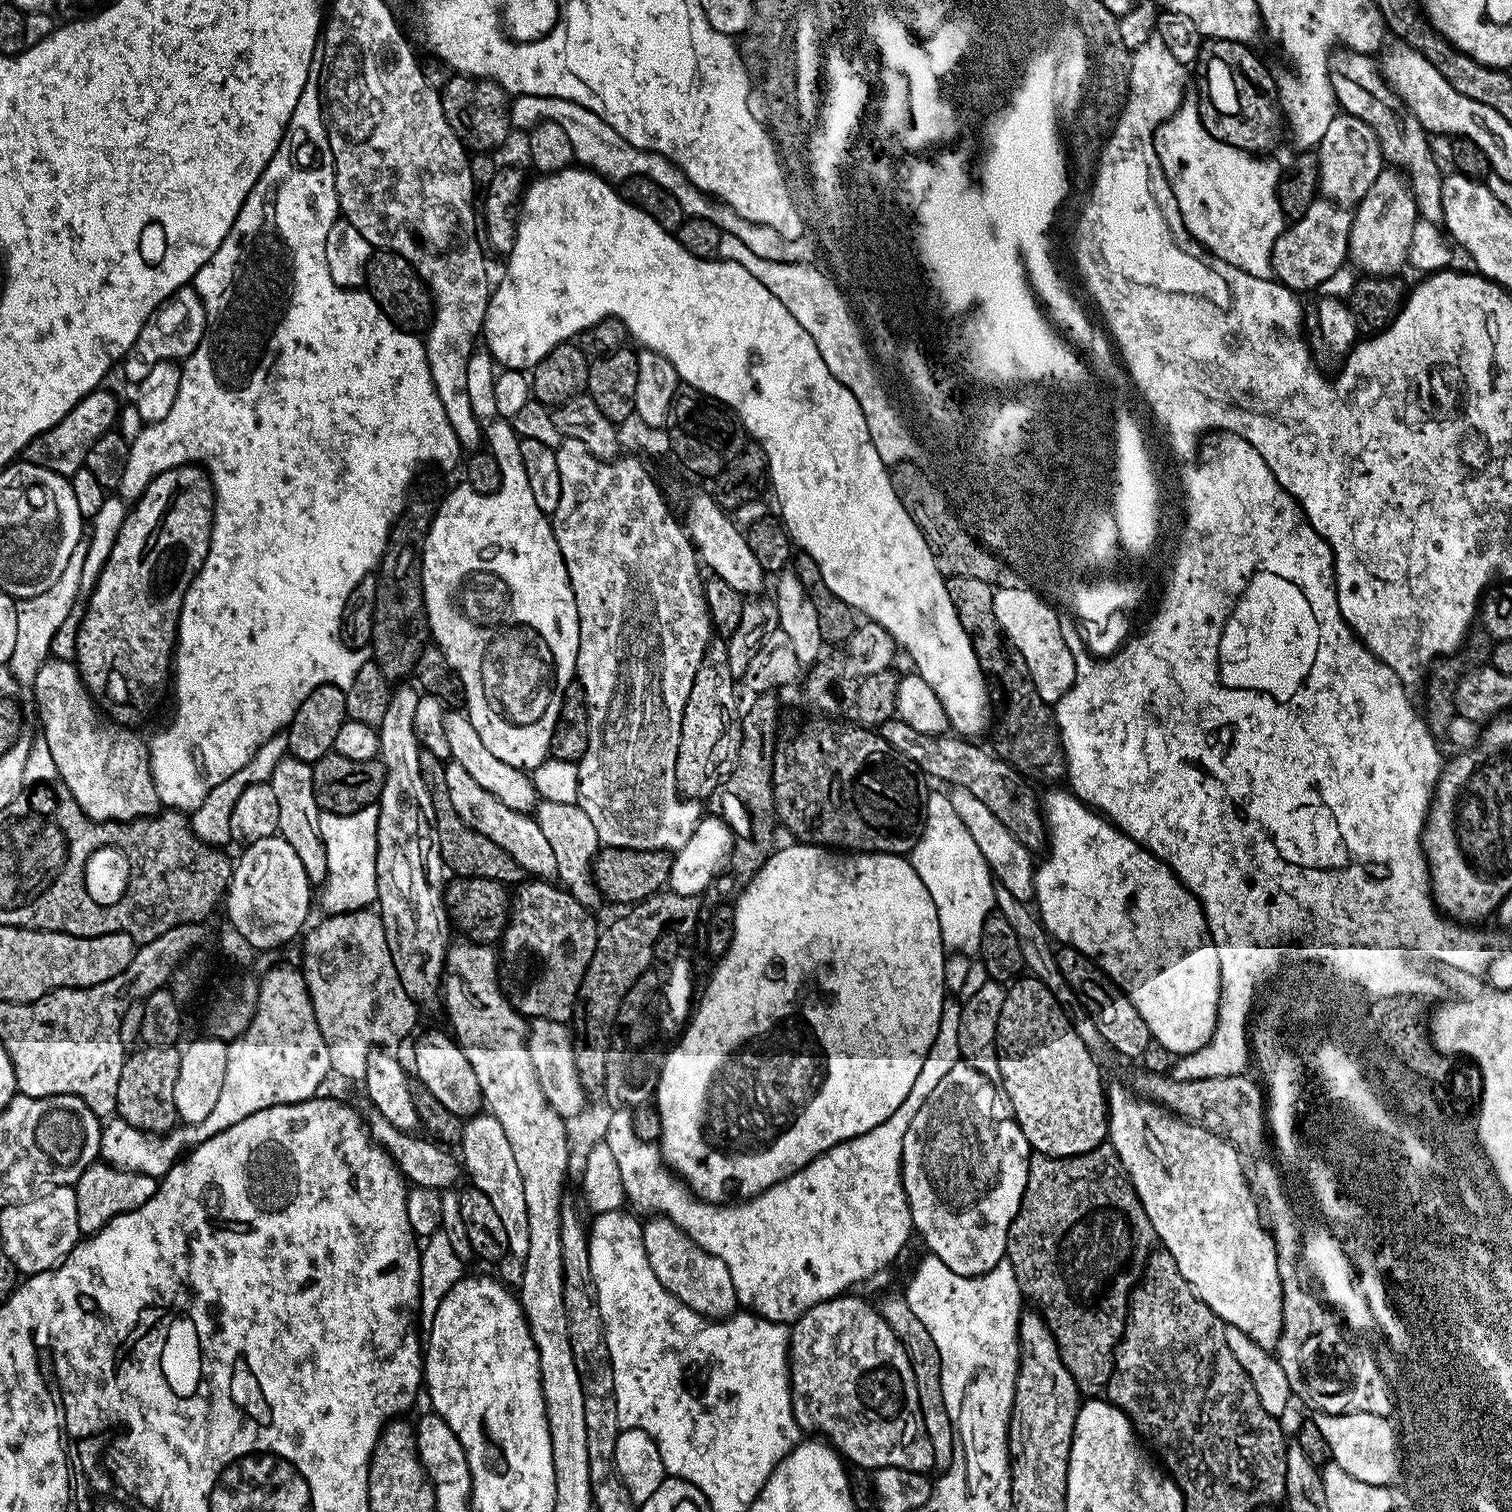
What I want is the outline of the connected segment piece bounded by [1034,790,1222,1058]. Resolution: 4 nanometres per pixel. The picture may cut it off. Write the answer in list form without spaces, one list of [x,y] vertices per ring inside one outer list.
[[[1063,791],[1048,792],[1045,796],[1042,796],[1042,815],[1046,825],[1048,857],[1041,864],[1039,861],[1038,867],[1034,872],[1034,908],[1040,917],[1040,923],[1043,924],[1044,929],[1048,931],[1053,941],[1074,948],[1076,951],[1081,952],[1082,955],[1089,956],[1090,959],[1096,961],[1096,967],[1107,974],[1109,981],[1117,984],[1128,995],[1126,997],[1127,1003],[1132,1004],[1136,1013],[1144,1019],[1148,1027],[1148,1036],[1155,1043],[1166,1046],[1166,1050],[1170,1050],[1173,1057],[1176,1058],[1202,1050],[1211,1042],[1212,1033],[1216,1028],[1219,1004],[1222,999],[1220,991],[1220,962],[1216,959],[1216,947],[1206,939],[1208,936],[1208,919],[1204,917],[1202,906],[1196,895],[1154,853],[1148,851],[1141,844],[1135,844],[1115,824],[1109,822],[1103,815],[1090,810],[1089,805],[1072,795],[1071,791]]]

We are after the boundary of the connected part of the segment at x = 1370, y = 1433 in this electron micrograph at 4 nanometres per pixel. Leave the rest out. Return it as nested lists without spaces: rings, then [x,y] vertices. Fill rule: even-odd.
[[[1342,1414],[1341,1416],[1315,1417],[1318,1430],[1322,1430],[1322,1438],[1326,1438],[1326,1446],[1332,1451],[1331,1459],[1346,1474],[1358,1478],[1358,1482],[1371,1484],[1395,1485],[1395,1480],[1401,1475],[1396,1467],[1396,1452],[1401,1448],[1398,1432],[1386,1416],[1378,1414]]]

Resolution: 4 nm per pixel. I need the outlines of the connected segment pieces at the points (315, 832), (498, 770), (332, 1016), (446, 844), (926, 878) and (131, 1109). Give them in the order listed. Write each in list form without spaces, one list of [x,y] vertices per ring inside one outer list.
[[[289,754],[282,762],[278,762],[278,766],[274,766],[270,783],[278,802],[279,835],[290,842],[290,846],[294,846],[294,854],[298,854],[298,859],[302,861],[302,870],[306,870],[309,884],[323,885],[328,876],[328,867],[324,849],[325,837],[322,835],[322,813],[314,798],[312,765],[296,760]]]
[[[448,710],[444,713],[446,726],[446,742],[450,742],[452,760],[466,769],[466,774],[482,786],[489,794],[494,794],[502,806],[510,806],[510,810],[531,813],[538,803],[536,788],[531,775],[527,771],[510,766],[502,762],[502,758],[495,756],[488,747],[478,738],[478,730],[474,730],[474,722],[470,722],[467,711]]]
[[[375,911],[337,912],[323,918],[325,920],[308,937],[303,937],[304,981],[314,1006],[318,1030],[322,1030],[326,1050],[330,1050],[332,1072],[360,1082],[366,1074],[367,1056],[373,1049],[391,1046],[411,1034],[416,1024],[418,1005],[412,1001],[410,994],[406,994],[406,990],[402,990],[398,970],[394,970],[394,962],[390,958],[390,946],[386,946],[384,927]]]
[[[421,751],[420,765],[422,766],[422,778],[426,782],[426,790],[430,790],[430,802],[434,806],[434,818],[436,819],[436,841],[440,847],[440,853],[444,859],[445,869],[456,876],[469,876],[470,878],[490,878],[505,886],[516,886],[525,879],[526,873],[502,846],[494,846],[486,834],[478,834],[462,818],[458,818],[458,810],[450,806],[450,790],[446,790],[445,761],[434,758],[434,754]]]
[[[943,791],[927,793],[920,837],[912,847],[910,859],[918,878],[922,878],[922,886],[934,898],[945,949],[975,957],[982,942],[982,922],[996,907],[997,885],[986,858],[982,858],[982,850],[978,850],[974,838],[970,838],[970,830],[954,814],[954,806]]]
[[[140,1046],[136,1050],[133,1056],[132,1053],[125,1055],[122,1074],[118,1074],[115,1115],[143,1132],[167,1134],[178,1124],[174,1106],[174,1082],[178,1082],[181,1049],[176,1046]]]

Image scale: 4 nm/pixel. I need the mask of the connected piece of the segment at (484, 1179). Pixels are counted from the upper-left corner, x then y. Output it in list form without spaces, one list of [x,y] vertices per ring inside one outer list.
[[[490,1114],[467,1117],[464,1120],[462,1138],[458,1145],[458,1156],[462,1161],[462,1168],[466,1176],[468,1174],[472,1179],[469,1180],[471,1187],[482,1190],[482,1194],[486,1194],[486,1198],[490,1198],[490,1203],[494,1205],[494,1211],[498,1213],[506,1230],[509,1253],[513,1257],[516,1255],[516,1258],[522,1258],[526,1254],[526,1250],[530,1250],[530,1222],[526,1222],[526,1194],[522,1191],[522,1174],[518,1174],[518,1162],[510,1151],[510,1141],[502,1131],[502,1125],[498,1123],[498,1118],[494,1118]]]

